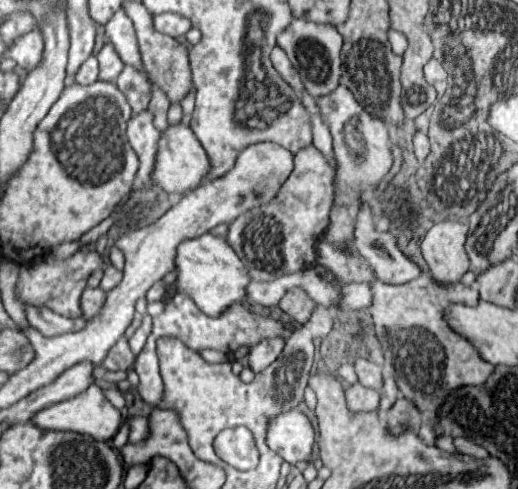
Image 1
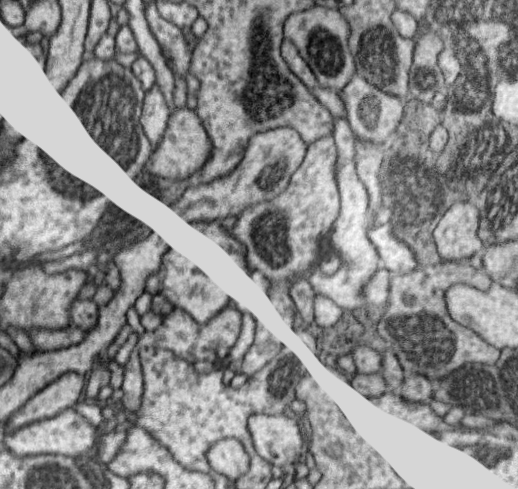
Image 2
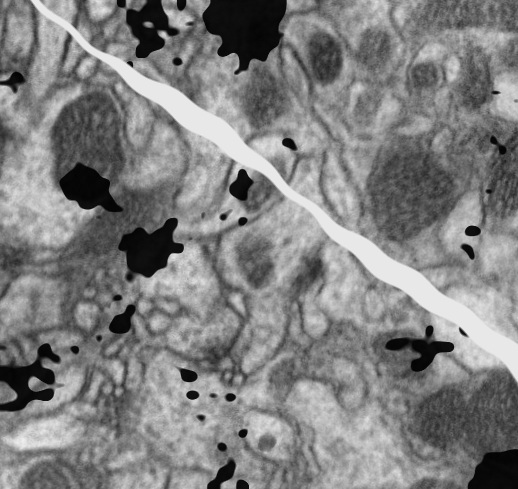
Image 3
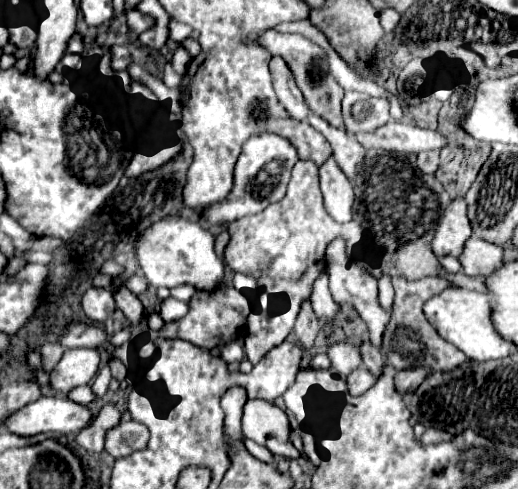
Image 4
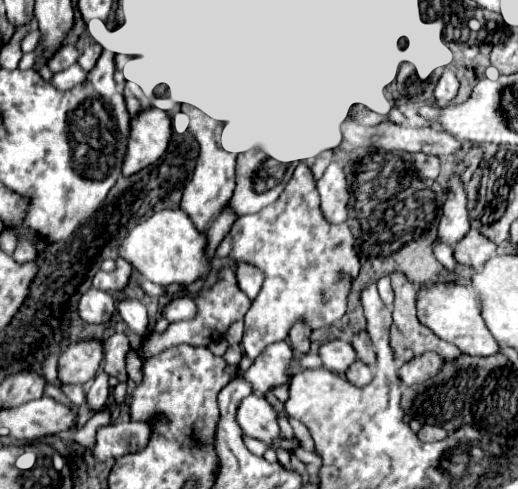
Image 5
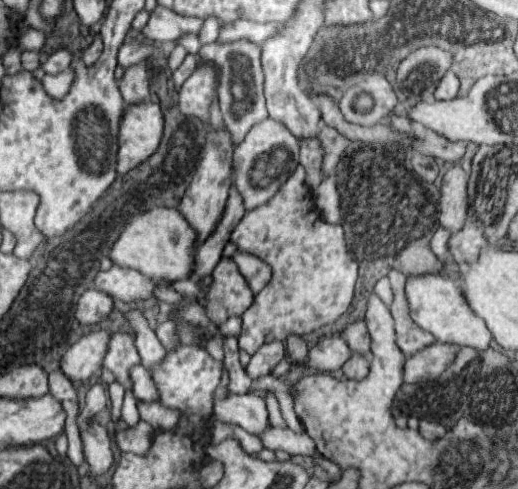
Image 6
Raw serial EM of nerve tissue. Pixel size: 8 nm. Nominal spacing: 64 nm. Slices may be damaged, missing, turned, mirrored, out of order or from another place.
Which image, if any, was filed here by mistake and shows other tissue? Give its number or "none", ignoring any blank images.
none

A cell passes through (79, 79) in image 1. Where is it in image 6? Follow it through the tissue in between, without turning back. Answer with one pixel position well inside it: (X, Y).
(93, 53)

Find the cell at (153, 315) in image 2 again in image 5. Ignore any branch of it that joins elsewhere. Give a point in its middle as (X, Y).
(182, 308)

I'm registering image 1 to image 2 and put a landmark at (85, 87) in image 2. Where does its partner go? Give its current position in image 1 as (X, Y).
(67, 107)

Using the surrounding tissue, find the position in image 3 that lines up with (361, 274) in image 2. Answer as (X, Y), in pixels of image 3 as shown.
(347, 290)

